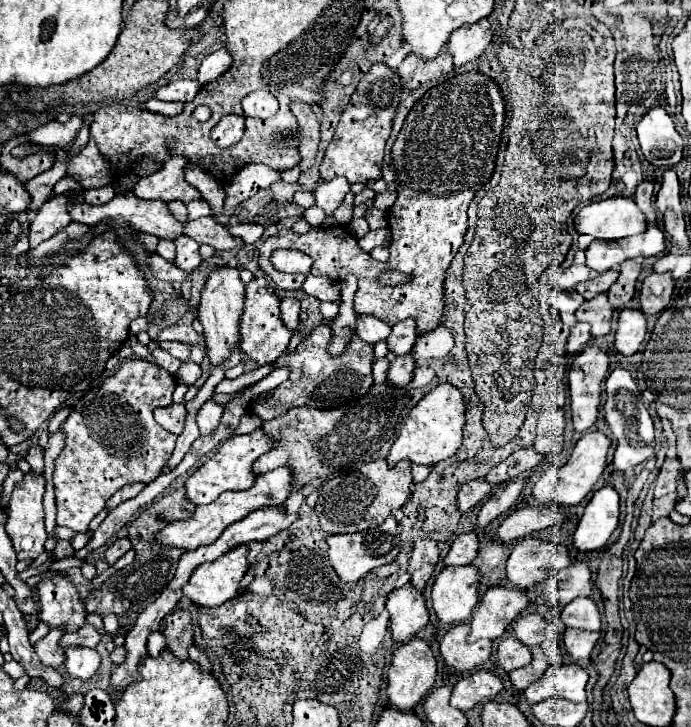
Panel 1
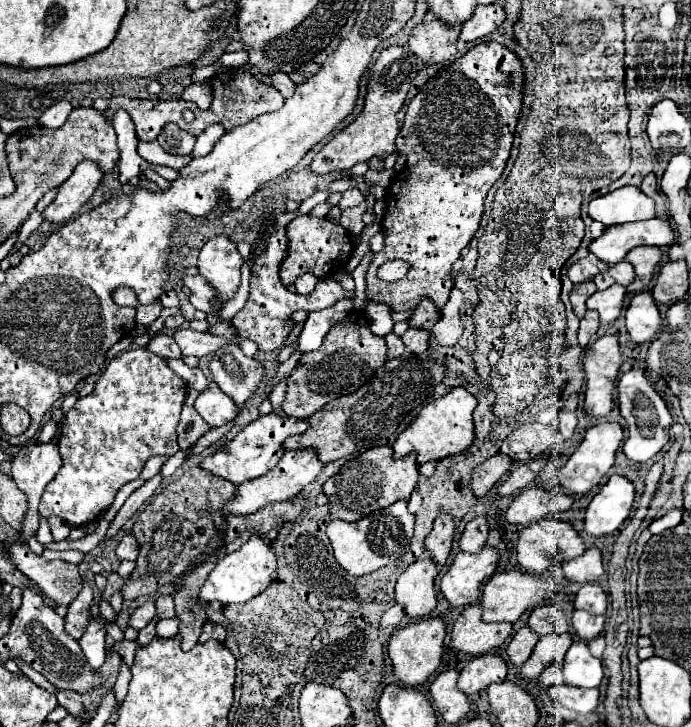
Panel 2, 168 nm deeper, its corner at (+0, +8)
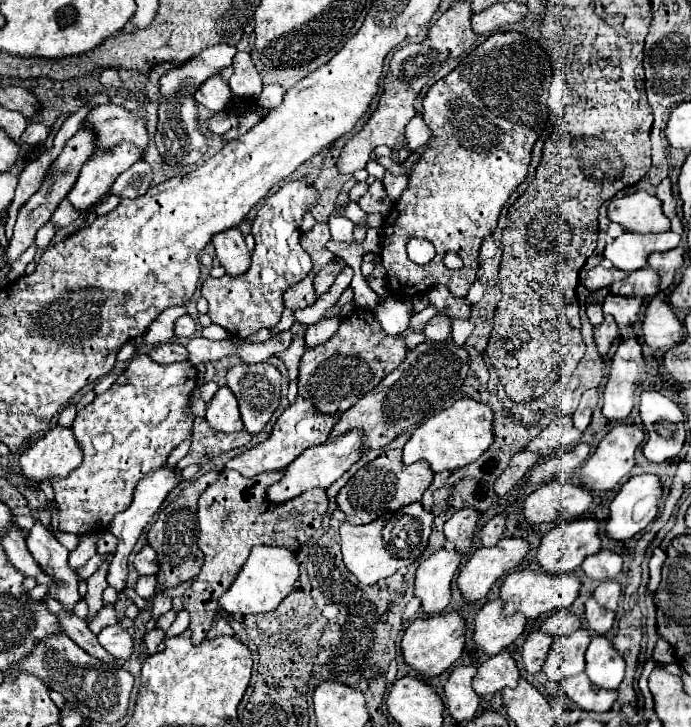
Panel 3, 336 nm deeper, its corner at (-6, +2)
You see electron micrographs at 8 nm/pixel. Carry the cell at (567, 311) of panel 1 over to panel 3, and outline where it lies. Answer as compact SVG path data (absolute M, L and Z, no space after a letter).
M592 296L588 298L588 308L586 308L586 314L588 314L588 318L590 318L590 322L592 322L594 326L598 326L598 324L604 320L602 306L600 306L600 304L596 304L596 302L592 302Z

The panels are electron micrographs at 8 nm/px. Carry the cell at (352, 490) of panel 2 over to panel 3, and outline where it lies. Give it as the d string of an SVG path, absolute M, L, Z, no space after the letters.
M388 450L380 454L376 460L372 460L370 464L362 466L340 490L336 502L338 508L346 514L346 520L350 524L368 524L386 512L394 512L412 502L420 502L424 490L432 484L432 480L434 480L434 472L430 470L428 462L420 460L416 464L404 466L402 450Z

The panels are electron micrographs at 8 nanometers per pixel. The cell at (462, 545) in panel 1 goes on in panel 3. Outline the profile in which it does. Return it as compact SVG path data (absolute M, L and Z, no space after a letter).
M494 516L486 522L486 526L480 530L480 542L482 546L494 546L506 530L506 516Z

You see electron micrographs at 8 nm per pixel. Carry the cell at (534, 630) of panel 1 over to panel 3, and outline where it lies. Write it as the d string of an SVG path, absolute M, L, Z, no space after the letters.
M558 610L558 612L554 612L552 616L548 616L542 622L540 630L550 634L552 638L558 638L558 636L570 636L580 626L582 626L582 622L580 622L580 618L576 614L572 614L568 610Z

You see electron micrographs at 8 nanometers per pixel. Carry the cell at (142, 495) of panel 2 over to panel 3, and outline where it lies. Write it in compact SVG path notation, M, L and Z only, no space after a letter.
M96 554L96 556L92 556L84 566L80 566L80 568L76 568L74 572L76 572L76 576L78 576L78 580L88 580L96 570L98 570L98 566L102 564L102 560L110 560L112 558L112 554Z

